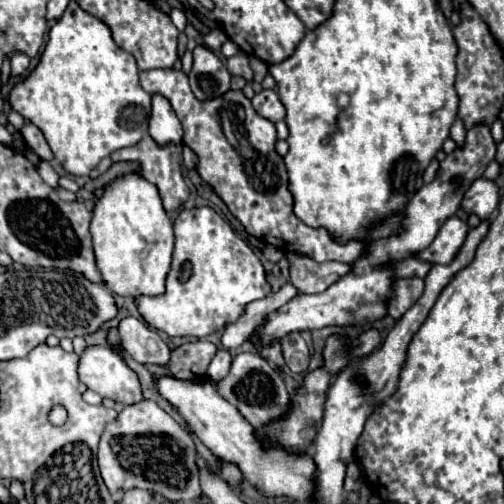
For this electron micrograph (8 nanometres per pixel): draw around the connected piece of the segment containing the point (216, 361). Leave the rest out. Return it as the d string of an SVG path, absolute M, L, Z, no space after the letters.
M220 349L214 359L210 361L208 365L208 371L206 371L206 377L212 381L212 383L218 383L220 379L224 379L228 375L228 369L230 369L230 363L232 363L232 357L226 349Z

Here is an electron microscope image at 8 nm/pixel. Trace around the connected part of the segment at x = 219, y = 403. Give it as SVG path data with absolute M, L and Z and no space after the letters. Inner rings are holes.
M154 375L156 393L166 399L182 417L186 427L218 457L236 463L250 485L264 495L286 495L306 503L312 495L314 461L310 455L286 453L282 447L264 447L262 437L254 435L254 427L240 415L240 411L224 401L210 381L176 379L172 375Z

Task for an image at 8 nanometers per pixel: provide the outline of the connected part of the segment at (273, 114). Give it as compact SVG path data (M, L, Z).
M272 89L256 93L254 99L252 99L252 105L254 105L256 113L260 113L260 115L266 117L266 119L270 119L272 123L282 121L282 119L286 117L286 109L284 109L284 105L280 103L278 93L272 91Z

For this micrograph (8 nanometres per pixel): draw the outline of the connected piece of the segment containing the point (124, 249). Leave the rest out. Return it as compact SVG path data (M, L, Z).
M128 173L112 181L96 201L90 235L94 243L96 267L104 285L122 297L164 295L166 275L172 263L174 231L158 189L144 177Z

